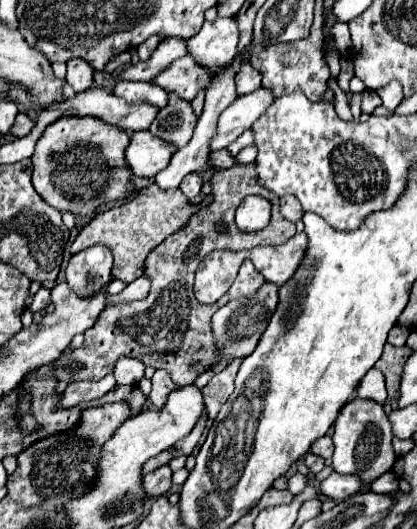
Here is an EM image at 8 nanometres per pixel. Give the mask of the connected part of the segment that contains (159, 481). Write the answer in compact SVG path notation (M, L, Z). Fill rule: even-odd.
M165 464L153 472L149 472L143 478L143 486L147 490L147 496L163 496L171 488L171 468Z

